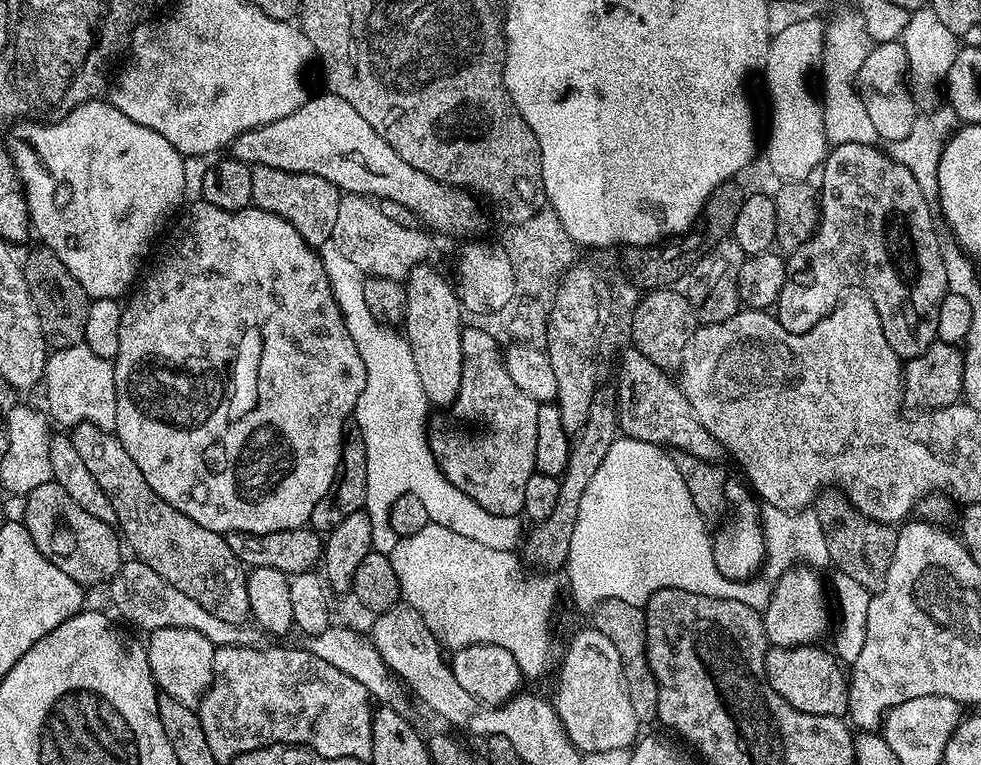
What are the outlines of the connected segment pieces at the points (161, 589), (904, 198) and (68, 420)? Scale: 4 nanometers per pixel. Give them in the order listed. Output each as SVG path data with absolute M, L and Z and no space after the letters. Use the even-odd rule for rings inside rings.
M135 558L125 559L121 563L119 570L107 585L106 591L112 595L113 606L126 619L133 620L140 628L145 628L145 633L151 634L160 628L185 628L186 630L198 630L198 634L202 634L213 646L236 644L239 648L255 648L261 643L262 632L260 628L256 626L248 628L249 626L237 626L230 622L222 622L222 618L218 618L210 610L202 610L202 606L198 606L198 602L194 602L194 598L186 598L186 594L182 594L182 590L174 590L174 586L170 586L170 582L158 578L158 574L154 574L154 570L150 570L150 566L146 566Z
M876 144L835 145L825 156L819 176L820 225L805 244L787 257L786 278L774 305L776 320L794 334L810 331L840 303L842 293L849 287L848 280L853 280L856 283L853 285L859 286L874 302L874 310L878 310L878 318L882 318L886 342L890 342L905 361L913 360L936 343L939 307L949 293L944 248L936 237L936 224L932 221L933 205L922 194L922 186L918 186L914 174Z
M85 344L58 348L49 355L44 367L43 388L44 396L48 399L47 415L55 423L57 420L60 424L68 424L67 426L93 424L107 432L115 429L118 406L113 361L98 358L98 354L94 354L94 350Z

